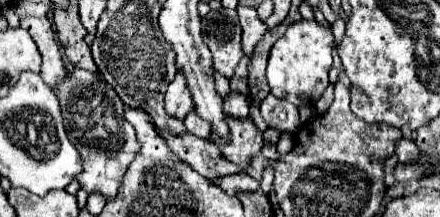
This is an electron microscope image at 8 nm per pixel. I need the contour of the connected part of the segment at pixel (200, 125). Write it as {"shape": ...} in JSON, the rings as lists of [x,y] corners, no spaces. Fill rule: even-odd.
{"shape":[[[195,108],[187,114],[187,118],[185,118],[183,122],[185,122],[185,126],[187,126],[187,130],[189,130],[191,134],[195,134],[195,136],[199,136],[199,138],[209,138],[209,134],[211,134],[211,122],[203,120],[203,118],[195,112]]]}

